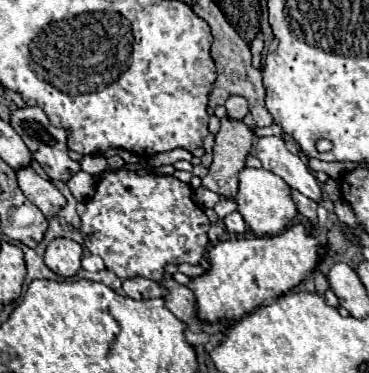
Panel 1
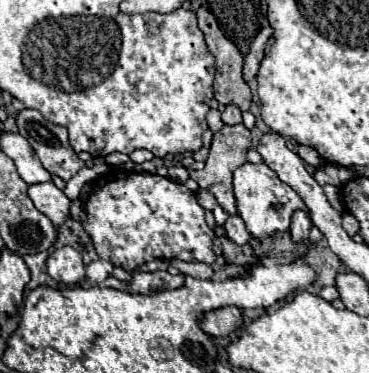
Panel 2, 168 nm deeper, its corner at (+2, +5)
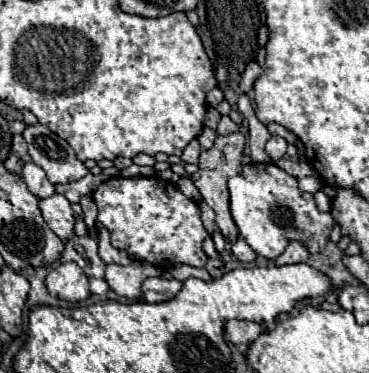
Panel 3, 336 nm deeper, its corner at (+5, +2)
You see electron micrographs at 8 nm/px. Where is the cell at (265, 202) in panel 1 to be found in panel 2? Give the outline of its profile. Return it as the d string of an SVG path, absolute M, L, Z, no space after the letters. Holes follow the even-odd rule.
M244 163L242 167L238 167L234 171L234 195L236 195L238 215L246 223L248 233L256 239L272 237L276 233L288 233L294 211L298 209L308 211L300 195L290 185L282 183L278 175L266 163L260 163L260 165Z

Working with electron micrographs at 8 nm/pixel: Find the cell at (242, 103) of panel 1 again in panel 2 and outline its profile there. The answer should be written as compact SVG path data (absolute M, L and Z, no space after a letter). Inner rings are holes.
M228 105L224 111L222 111L222 121L226 125L236 125L236 123L242 123L242 111L234 105Z

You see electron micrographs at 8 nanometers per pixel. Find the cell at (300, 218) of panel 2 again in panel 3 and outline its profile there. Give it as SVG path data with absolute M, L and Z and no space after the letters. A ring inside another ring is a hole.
M291 240L289 246L285 248L285 252L275 260L277 266L283 266L283 264L297 264L297 262L307 262L307 248L303 246L303 242L299 240Z

